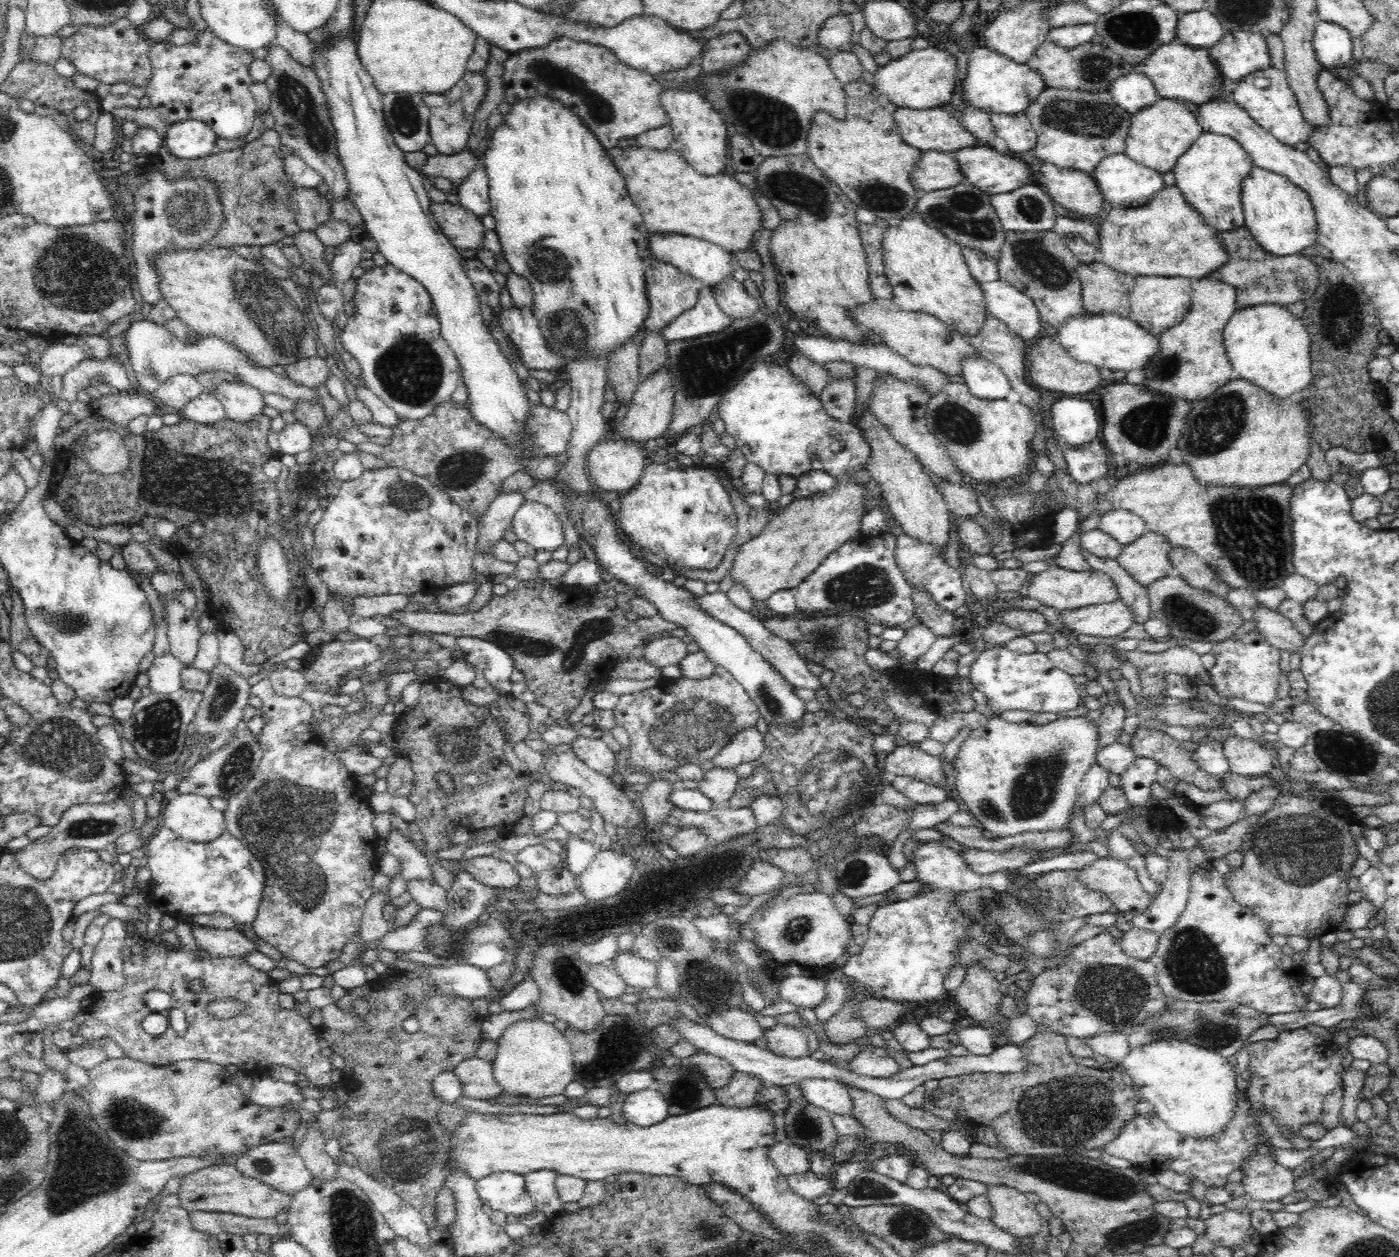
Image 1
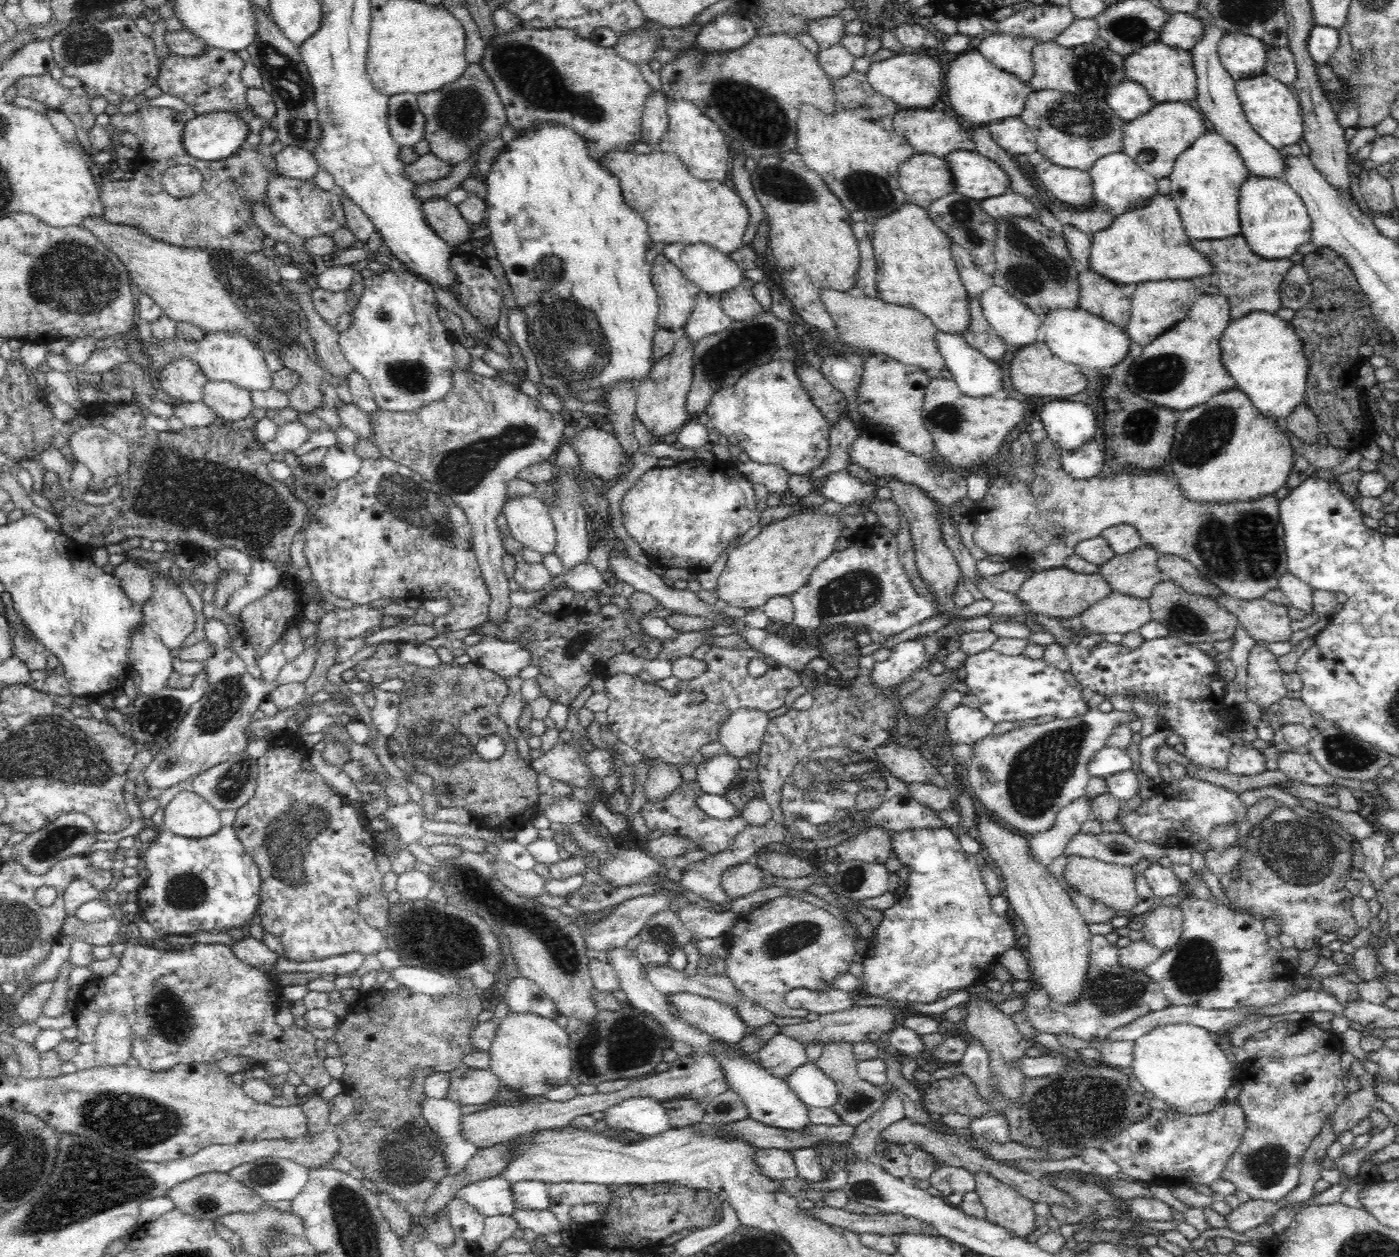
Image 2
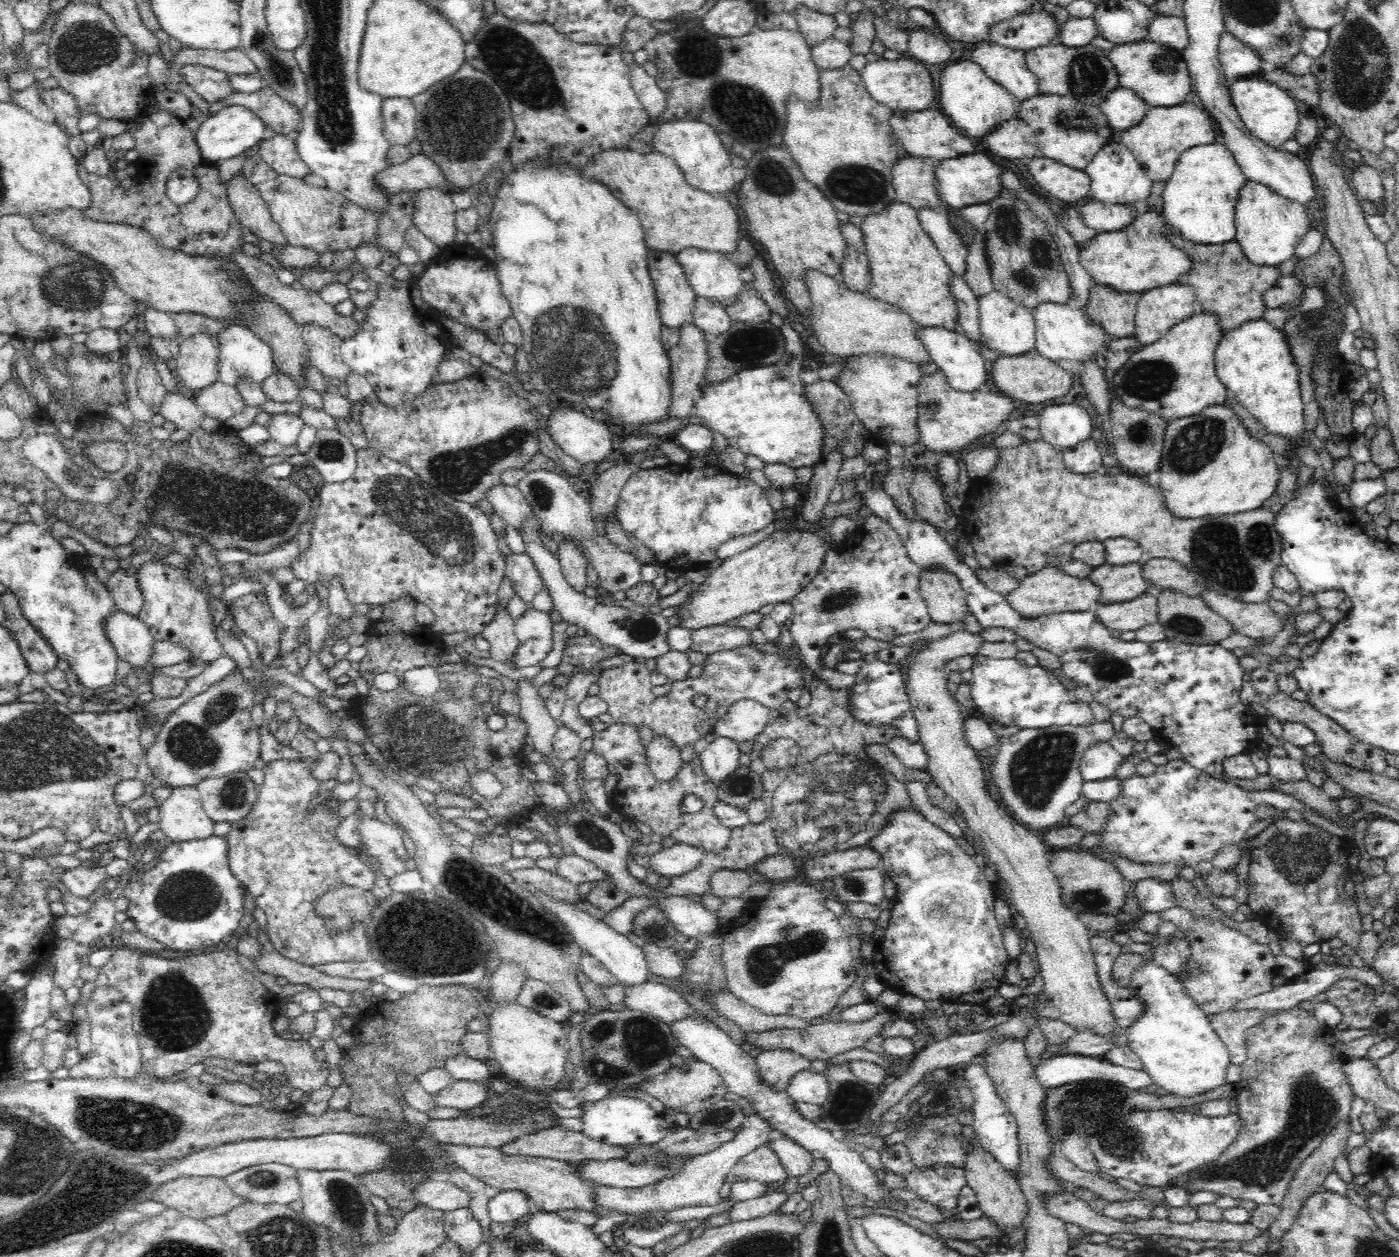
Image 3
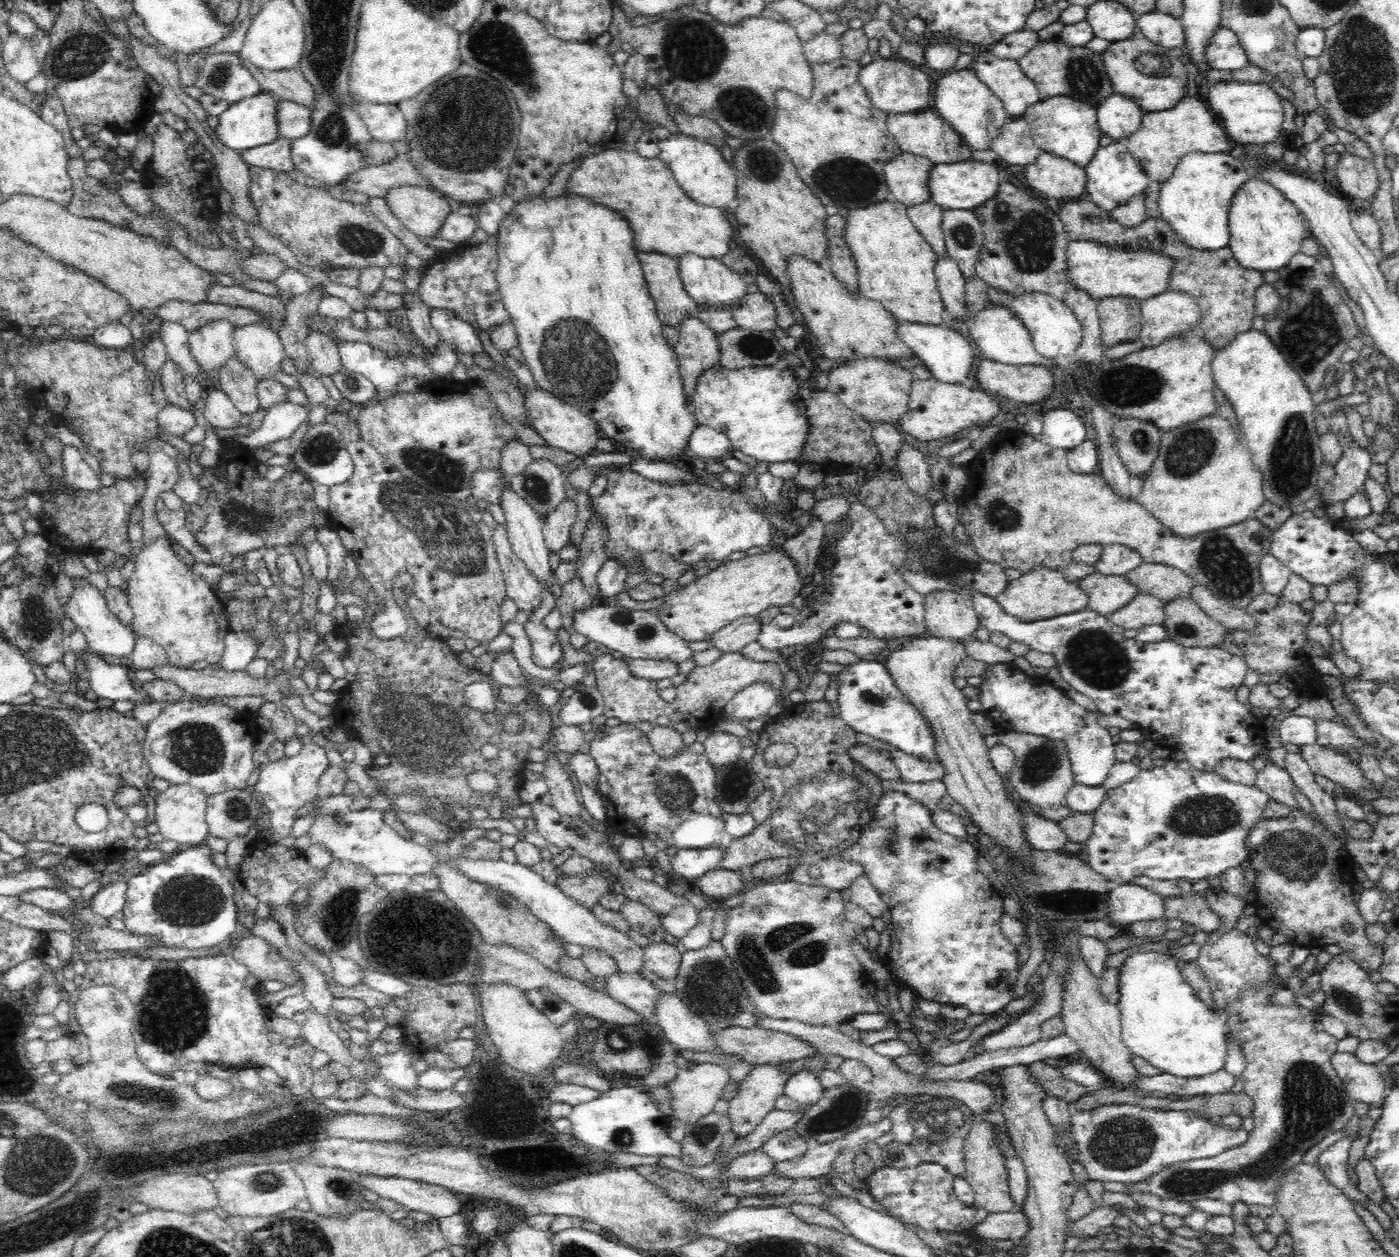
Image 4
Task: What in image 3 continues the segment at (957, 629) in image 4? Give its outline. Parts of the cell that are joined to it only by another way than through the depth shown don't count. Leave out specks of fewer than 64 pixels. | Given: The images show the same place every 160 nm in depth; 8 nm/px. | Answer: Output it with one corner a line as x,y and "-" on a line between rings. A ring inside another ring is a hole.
921,569
921,595
927,602
930,619
950,624
964,619
969,610
967,594
960,579
948,569

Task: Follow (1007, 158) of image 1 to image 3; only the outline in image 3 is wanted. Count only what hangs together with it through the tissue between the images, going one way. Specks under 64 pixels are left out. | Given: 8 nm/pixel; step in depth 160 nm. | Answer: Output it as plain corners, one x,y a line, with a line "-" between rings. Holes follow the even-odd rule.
969,154
962,157
949,158
936,165
938,198
943,206
962,209
983,203
990,203
1004,190
1001,179
1001,162
996,158
988,158
986,154

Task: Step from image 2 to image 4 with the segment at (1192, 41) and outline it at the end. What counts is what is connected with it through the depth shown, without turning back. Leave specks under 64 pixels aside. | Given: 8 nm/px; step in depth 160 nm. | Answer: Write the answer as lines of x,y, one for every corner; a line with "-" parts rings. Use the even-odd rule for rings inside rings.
1156,10
1137,17
1136,26
1153,43
1165,49
1180,51
1185,43
1185,30
1181,21
1172,15

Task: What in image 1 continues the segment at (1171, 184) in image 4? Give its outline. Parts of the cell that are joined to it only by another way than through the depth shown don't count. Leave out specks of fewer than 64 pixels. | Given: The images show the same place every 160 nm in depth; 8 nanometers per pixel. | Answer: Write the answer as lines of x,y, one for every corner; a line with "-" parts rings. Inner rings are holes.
1203,132
1180,156
1173,168
1176,187
1204,221
1216,233
1227,233
1245,224
1241,205
1241,184
1255,164
1236,139
1223,134

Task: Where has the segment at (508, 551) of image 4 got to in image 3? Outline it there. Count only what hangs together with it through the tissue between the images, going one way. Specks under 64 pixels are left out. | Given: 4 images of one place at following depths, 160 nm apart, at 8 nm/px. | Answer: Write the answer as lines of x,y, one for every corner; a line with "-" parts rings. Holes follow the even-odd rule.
512,553
504,556
506,561
505,576
513,584
514,592
524,600
528,609
532,605
534,596
544,588
544,579
538,573
532,558
525,553

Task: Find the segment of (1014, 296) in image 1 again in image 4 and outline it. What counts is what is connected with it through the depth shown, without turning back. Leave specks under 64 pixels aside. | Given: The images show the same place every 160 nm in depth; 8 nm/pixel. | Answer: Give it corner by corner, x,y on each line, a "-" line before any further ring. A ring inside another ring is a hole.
987,307
976,313
969,325
972,339
976,342
986,359
998,361
1002,365
1030,365
1042,362
1041,354
1036,352
1029,331
1008,309
990,309

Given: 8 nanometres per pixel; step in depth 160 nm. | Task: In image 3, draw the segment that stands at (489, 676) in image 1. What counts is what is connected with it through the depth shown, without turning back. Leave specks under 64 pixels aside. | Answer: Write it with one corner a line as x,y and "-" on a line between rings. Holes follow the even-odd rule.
531,607
515,620
518,646
513,664
518,668
536,666
552,650
551,616

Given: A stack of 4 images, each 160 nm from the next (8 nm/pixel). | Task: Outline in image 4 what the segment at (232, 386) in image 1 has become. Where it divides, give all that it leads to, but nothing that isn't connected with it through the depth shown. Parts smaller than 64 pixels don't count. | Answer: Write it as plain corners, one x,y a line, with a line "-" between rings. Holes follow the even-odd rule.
212,384
204,390
205,407
203,415
215,428
236,428
243,415
232,399
217,385

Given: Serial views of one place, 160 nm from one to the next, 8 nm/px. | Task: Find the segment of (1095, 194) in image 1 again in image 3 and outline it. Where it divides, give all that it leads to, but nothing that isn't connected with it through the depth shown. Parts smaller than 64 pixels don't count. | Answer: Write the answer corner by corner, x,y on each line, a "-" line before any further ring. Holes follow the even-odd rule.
1043,155
1034,157
1028,164
1028,170
1040,187
1066,202
1078,202
1089,195
1091,180
1083,170
1076,170

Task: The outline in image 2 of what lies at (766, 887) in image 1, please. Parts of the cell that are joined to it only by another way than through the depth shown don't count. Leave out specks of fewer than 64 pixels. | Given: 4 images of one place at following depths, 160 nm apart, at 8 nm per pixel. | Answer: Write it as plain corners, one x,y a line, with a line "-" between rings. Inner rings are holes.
754,861
745,862
724,871
719,889
731,900
742,898
750,892
763,888
765,875
767,873
762,872
762,869

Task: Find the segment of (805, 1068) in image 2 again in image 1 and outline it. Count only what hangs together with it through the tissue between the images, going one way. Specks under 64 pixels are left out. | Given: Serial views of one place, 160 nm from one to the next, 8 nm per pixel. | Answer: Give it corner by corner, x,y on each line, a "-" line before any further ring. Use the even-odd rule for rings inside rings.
808,1078
800,1080
798,1087
802,1089
804,1099
824,1108
832,1114
852,1115
854,1103
846,1086
836,1080

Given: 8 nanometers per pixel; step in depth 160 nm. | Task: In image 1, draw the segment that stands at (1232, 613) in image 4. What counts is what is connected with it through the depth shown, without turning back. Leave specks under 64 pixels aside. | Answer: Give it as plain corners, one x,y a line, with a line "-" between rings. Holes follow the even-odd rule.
1257,605
1254,606
1253,618
1258,633
1262,633
1262,637
1272,646
1290,653
1299,652
1304,646
1304,635
1289,618
1277,610

